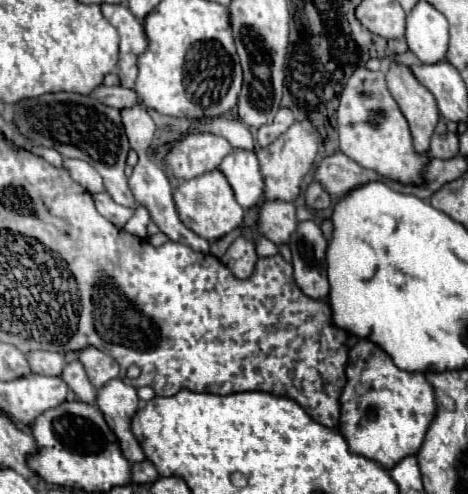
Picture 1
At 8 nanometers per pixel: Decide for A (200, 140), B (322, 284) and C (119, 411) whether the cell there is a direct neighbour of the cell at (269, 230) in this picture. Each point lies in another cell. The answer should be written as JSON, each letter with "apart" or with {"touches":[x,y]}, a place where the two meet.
{"A":"apart","B":{"touches":[292,232]},"C":"apart"}

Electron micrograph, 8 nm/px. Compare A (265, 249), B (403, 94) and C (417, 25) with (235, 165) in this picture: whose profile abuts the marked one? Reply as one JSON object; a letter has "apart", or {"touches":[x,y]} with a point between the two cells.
{"A":"apart","B":"apart","C":"apart"}

